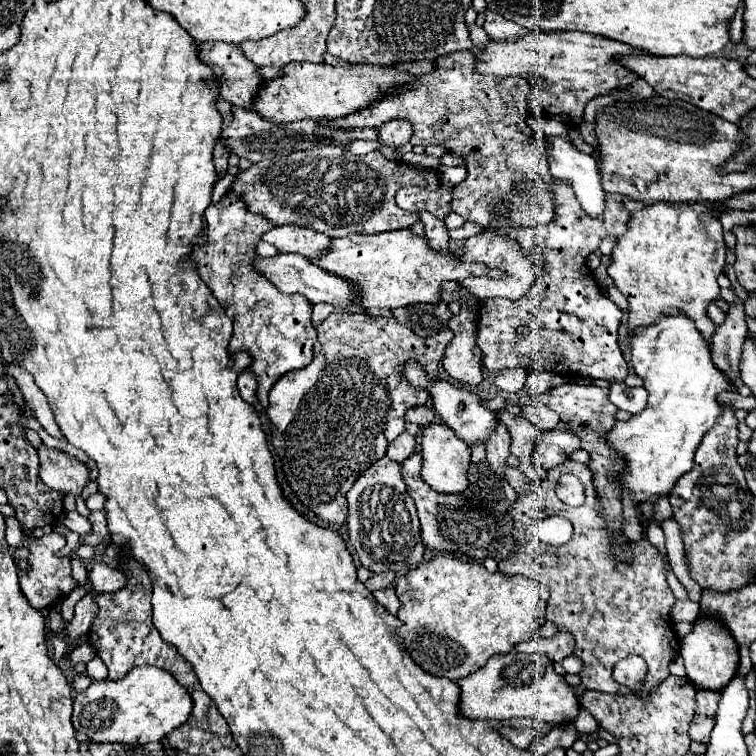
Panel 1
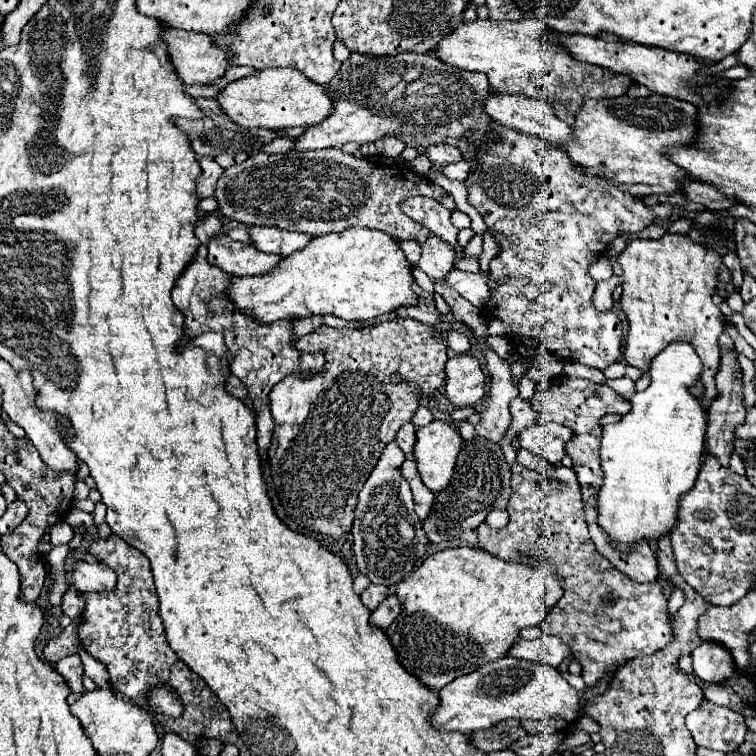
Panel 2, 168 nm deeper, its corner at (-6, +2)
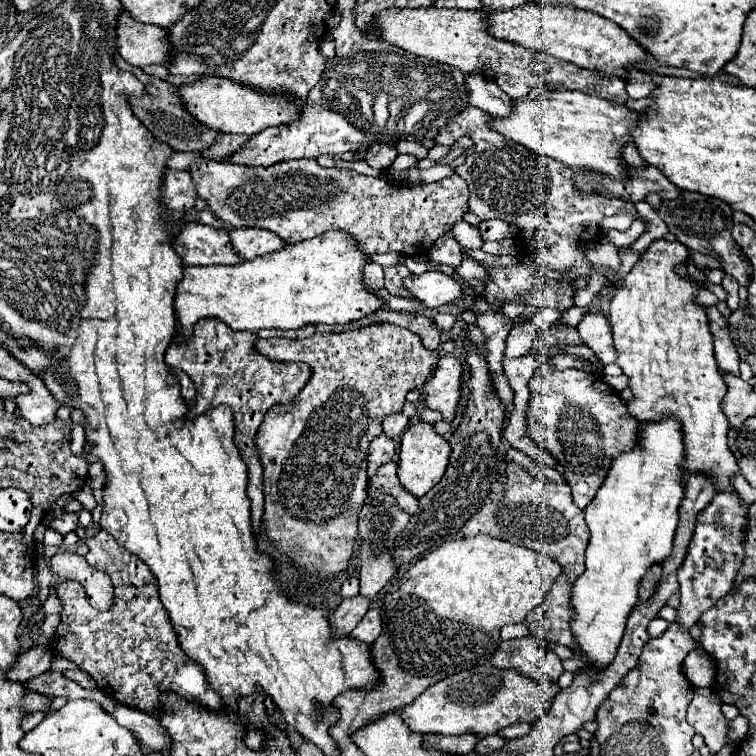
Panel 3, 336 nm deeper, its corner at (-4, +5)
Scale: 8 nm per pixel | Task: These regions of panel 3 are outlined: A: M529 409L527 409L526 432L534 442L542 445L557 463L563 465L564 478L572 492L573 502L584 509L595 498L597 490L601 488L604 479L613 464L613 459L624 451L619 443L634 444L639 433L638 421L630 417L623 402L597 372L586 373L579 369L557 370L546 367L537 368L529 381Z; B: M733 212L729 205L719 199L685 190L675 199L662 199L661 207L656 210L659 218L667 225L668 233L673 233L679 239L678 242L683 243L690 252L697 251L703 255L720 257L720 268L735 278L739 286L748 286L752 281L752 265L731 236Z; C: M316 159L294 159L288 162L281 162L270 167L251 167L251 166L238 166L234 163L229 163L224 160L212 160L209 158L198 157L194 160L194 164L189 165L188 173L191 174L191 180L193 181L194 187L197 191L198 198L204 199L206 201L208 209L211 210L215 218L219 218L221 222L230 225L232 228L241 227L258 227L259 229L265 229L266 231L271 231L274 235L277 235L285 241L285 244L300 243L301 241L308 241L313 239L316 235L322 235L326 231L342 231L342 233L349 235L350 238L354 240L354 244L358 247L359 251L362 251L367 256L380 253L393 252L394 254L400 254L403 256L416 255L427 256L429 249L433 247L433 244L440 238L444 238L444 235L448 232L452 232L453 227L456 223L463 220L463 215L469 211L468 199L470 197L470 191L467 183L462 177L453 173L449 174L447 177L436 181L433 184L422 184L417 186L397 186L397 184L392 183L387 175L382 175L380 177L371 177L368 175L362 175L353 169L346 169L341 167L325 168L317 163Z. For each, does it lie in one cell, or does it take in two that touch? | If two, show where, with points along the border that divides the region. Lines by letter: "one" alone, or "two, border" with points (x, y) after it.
A: one
B: one
C: one

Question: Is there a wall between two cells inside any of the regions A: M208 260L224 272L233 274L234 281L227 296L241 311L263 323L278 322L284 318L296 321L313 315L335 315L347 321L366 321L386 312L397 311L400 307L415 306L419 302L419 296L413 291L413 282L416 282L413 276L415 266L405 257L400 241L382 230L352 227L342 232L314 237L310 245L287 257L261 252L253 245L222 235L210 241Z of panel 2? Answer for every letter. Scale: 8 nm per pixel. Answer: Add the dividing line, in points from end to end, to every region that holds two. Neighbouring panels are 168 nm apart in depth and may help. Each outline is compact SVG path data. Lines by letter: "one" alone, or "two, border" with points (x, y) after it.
A: two, border (284, 257), (270, 272), (257, 276), (236, 275), (234, 277)

